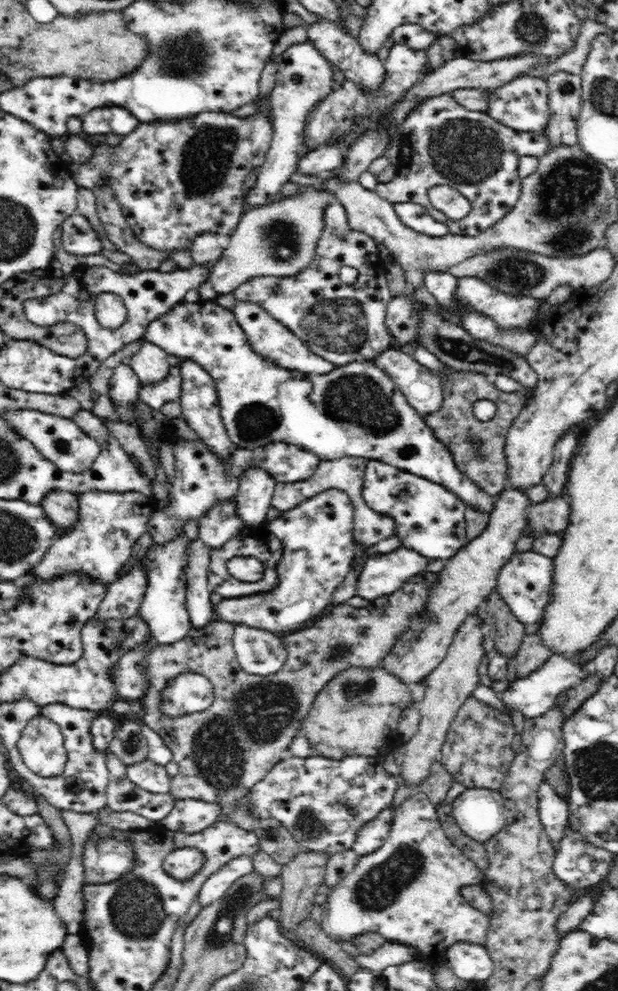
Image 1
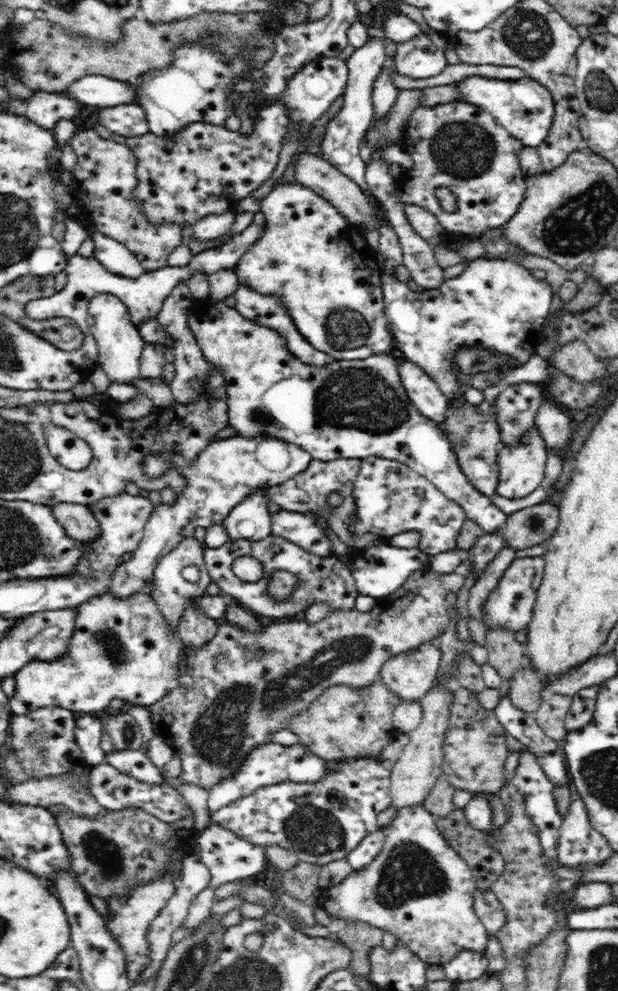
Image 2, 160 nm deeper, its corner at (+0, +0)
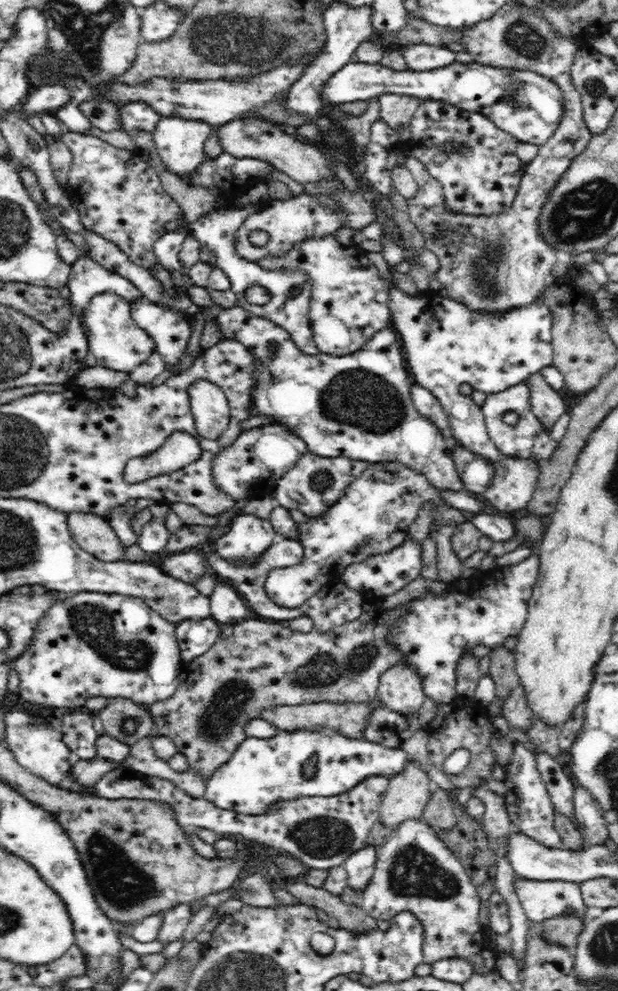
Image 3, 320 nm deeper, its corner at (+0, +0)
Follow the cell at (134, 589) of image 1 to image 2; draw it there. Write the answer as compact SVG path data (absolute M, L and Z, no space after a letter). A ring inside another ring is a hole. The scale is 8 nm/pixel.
M237 434L234 437L214 440L200 452L193 463L188 463L186 460L182 461L178 470L185 476L187 487L184 487L172 506L160 503L153 508L152 514L150 514L150 518L145 524L142 540L136 550L133 551L132 559L119 565L115 570L111 584L108 586L109 593L116 598L128 598L130 594L142 591L144 582L152 578L157 562L164 558L166 554L172 552L182 539L194 537L194 530L198 526L207 529L209 526L222 525L228 513L233 507L240 504L247 495L252 494L253 491L267 490L271 486L286 482L290 476L306 470L308 462L312 459L312 455L301 446L286 442L281 438L274 436L248 438Z

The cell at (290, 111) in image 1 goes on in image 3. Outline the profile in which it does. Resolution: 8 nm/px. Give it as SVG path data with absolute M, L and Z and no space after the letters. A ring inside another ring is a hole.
M456 61L423 73L411 69L393 70L380 63L350 62L328 80L321 94L334 105L369 100L383 94L452 103L460 110L483 114L518 141L537 146L548 142L565 111L561 88L552 79L528 70L498 69L478 62L462 64Z

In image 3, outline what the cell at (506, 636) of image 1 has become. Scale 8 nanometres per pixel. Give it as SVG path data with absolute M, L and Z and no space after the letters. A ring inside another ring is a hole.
M496 645L490 650L490 668L488 675L494 681L495 697L505 702L514 687L520 685L515 669L514 654L502 645Z

